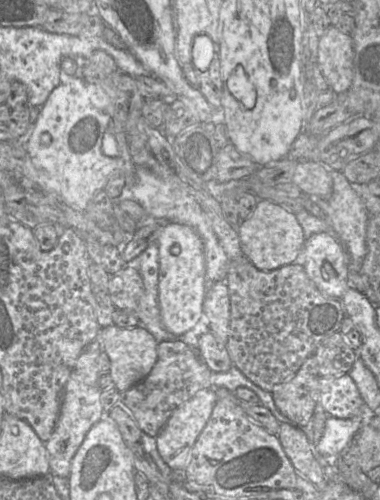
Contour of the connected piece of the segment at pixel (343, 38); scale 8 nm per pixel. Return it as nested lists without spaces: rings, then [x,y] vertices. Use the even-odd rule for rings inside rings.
[[[332,26],[319,38],[319,67],[330,89],[336,93],[346,93],[354,78],[355,52],[351,35],[344,34]]]

